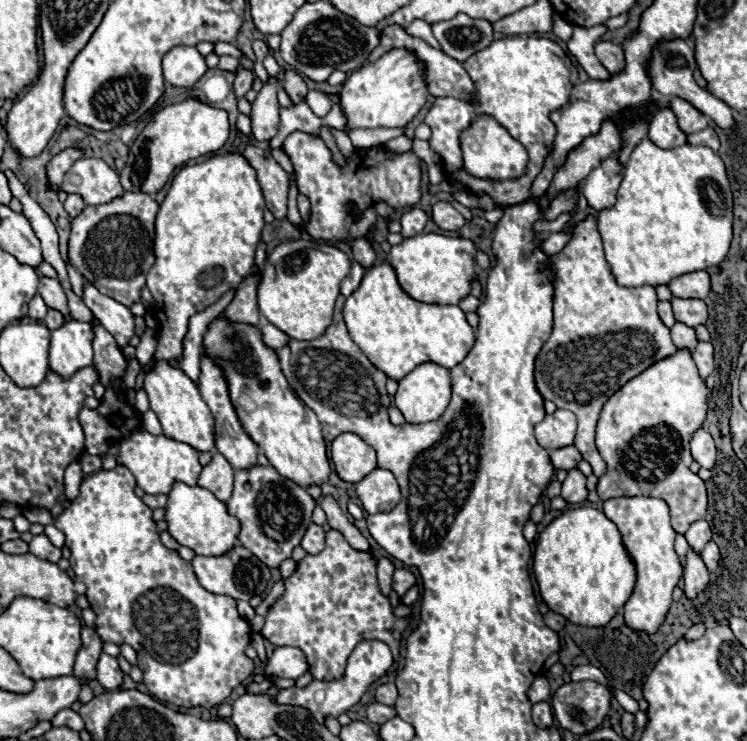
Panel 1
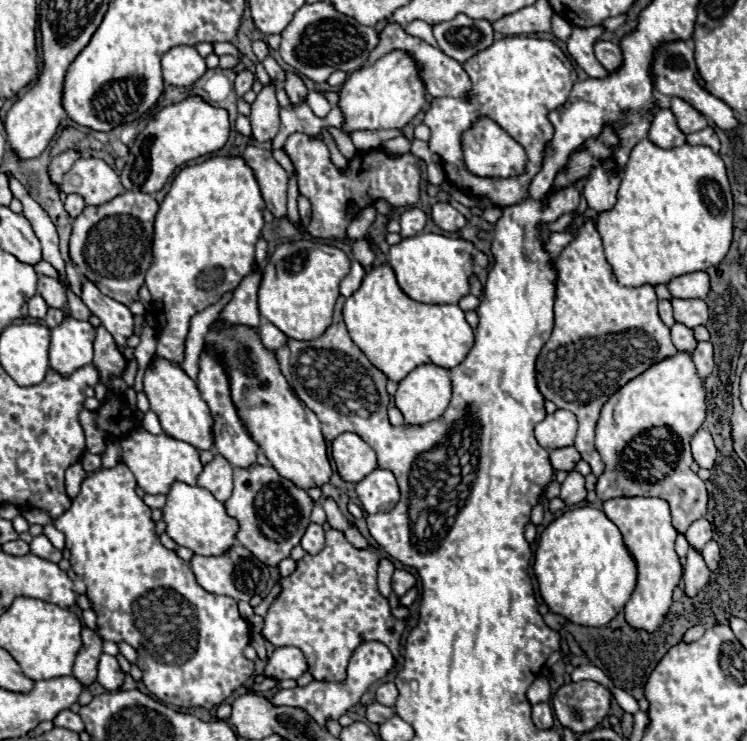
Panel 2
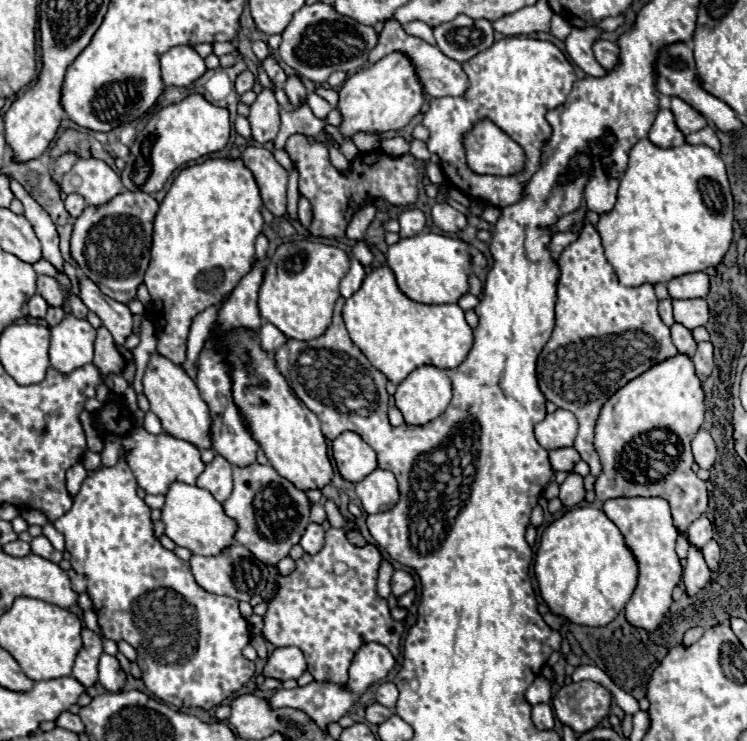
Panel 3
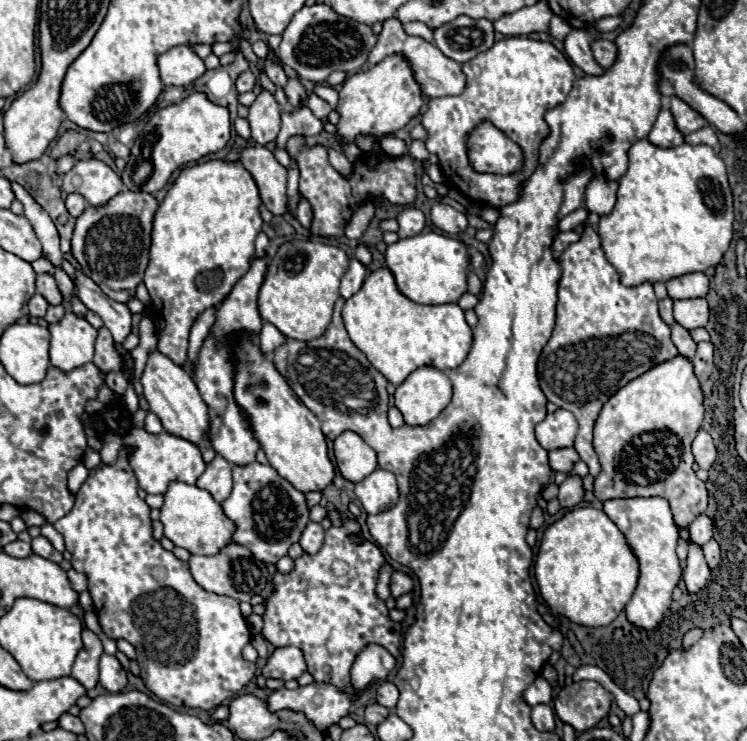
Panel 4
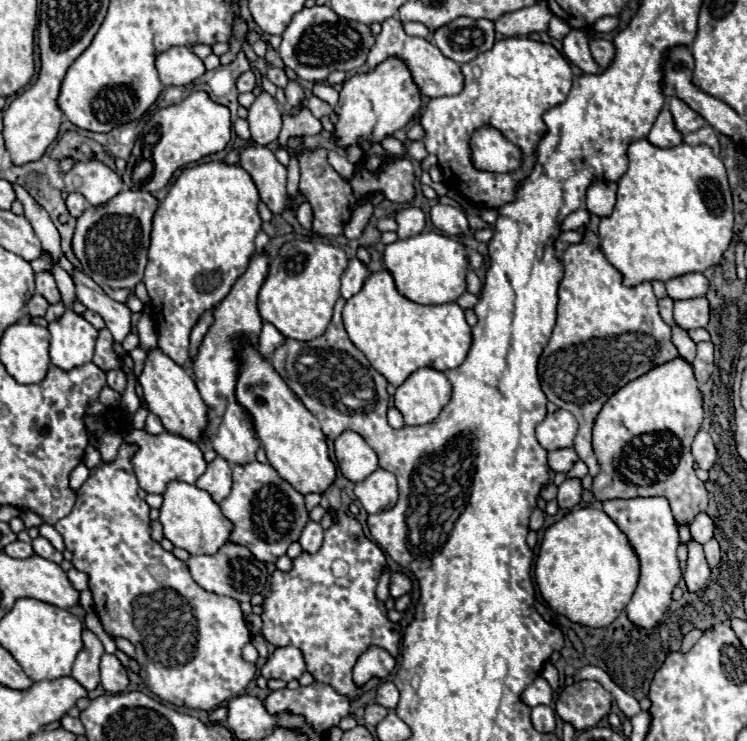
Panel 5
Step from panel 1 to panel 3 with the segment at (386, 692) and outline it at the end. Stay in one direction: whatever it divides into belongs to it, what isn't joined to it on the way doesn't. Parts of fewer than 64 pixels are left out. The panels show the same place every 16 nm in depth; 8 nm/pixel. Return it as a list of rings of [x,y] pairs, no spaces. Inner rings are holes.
[[[382,682],[376,690],[376,700],[386,708],[394,708],[398,702],[398,688],[392,682]]]

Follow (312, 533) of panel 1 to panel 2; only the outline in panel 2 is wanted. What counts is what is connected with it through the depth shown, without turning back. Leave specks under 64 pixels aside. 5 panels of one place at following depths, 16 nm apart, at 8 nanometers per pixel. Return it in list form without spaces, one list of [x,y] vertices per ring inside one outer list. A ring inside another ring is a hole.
[[[310,524],[300,540],[300,546],[308,552],[308,554],[318,554],[324,548],[324,530],[320,524]]]

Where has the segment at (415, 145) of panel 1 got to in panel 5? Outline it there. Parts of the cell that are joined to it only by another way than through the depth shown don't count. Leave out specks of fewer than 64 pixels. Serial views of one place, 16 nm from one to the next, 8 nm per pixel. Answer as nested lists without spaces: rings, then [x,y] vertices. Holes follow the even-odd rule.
[[[418,140],[418,142],[412,142],[410,146],[408,146],[408,152],[406,152],[406,156],[408,158],[412,158],[412,160],[422,160],[422,158],[426,158],[426,148],[424,148],[424,144]]]

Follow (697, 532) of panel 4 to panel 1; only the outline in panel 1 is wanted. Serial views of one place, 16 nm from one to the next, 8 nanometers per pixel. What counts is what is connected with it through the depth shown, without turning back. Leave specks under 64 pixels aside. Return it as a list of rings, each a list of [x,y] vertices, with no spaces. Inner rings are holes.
[[[696,520],[684,536],[686,536],[686,540],[694,552],[702,552],[706,542],[712,540],[712,530],[710,530],[710,524],[706,520]]]

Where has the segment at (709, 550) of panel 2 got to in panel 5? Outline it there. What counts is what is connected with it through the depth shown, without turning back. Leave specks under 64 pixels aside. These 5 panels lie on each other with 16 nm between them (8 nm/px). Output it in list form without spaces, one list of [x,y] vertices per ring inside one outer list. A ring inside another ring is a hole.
[[[714,538],[708,544],[704,544],[704,554],[706,554],[706,560],[708,560],[710,568],[718,566],[718,562],[720,562],[720,546],[718,546],[718,542]]]

